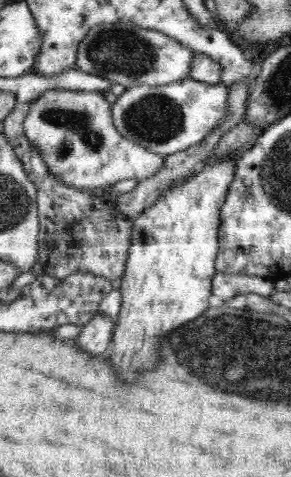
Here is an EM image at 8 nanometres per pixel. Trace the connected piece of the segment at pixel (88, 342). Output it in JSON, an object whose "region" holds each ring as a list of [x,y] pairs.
{"region":[[[95,314],[93,319],[82,326],[80,334],[75,339],[75,344],[91,356],[108,356],[111,351],[111,339],[116,321],[107,317],[107,314]]]}

